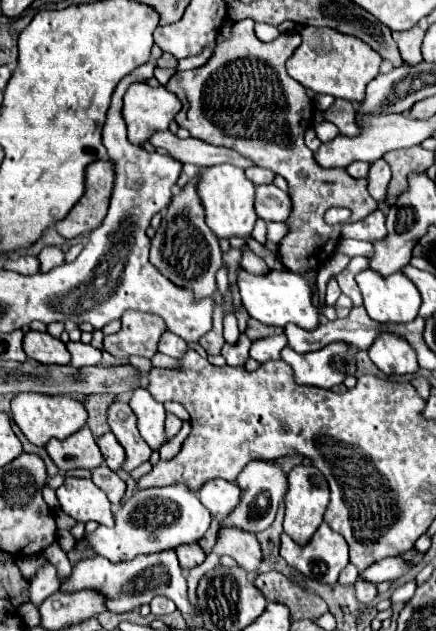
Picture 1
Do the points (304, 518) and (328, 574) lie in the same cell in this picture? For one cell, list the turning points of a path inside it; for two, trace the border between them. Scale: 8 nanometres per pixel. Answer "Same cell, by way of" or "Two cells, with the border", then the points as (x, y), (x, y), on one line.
Two cells, with the border (284, 533), (288, 534), (296, 544), (305, 546), (323, 521)

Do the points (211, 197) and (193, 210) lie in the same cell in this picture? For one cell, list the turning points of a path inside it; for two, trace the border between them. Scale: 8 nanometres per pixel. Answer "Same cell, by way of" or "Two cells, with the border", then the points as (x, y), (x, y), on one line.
Two cells, with the border (200, 173), (201, 180), (197, 183), (197, 189), (204, 205), (206, 224), (219, 239)

